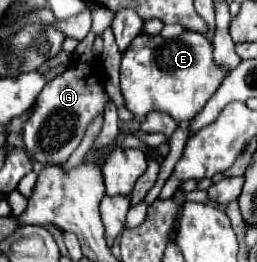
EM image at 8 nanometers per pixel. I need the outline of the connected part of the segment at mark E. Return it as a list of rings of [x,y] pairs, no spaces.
[[[186,31],[180,37],[164,39],[160,35],[138,35],[130,43],[130,49],[122,53],[122,65],[120,65],[120,89],[124,97],[124,105],[128,111],[132,111],[138,119],[144,119],[150,111],[164,111],[174,117],[176,123],[184,119],[192,119],[202,111],[206,101],[216,93],[218,85],[224,79],[224,71],[216,67],[212,59],[212,43],[196,31]]]

